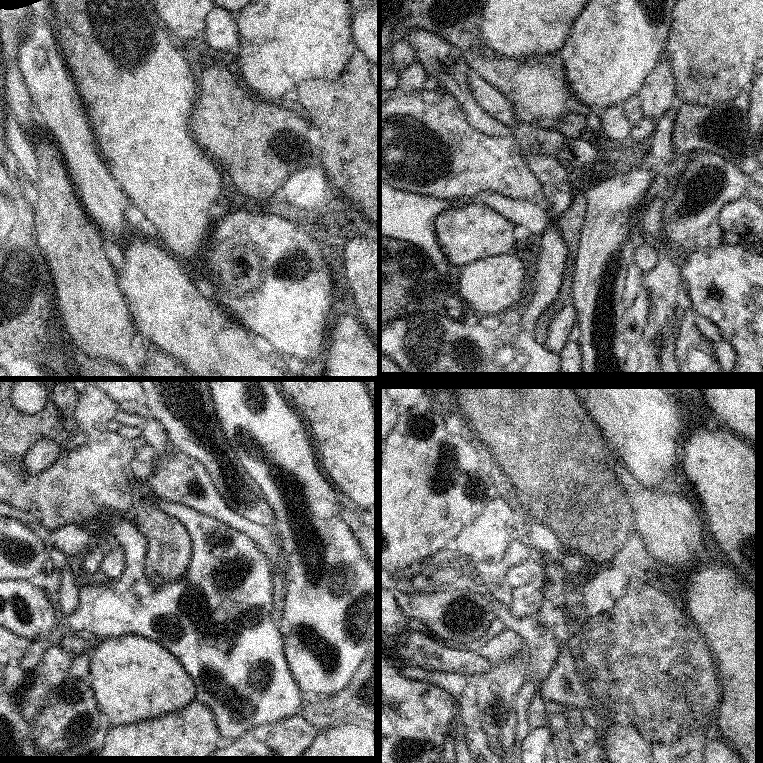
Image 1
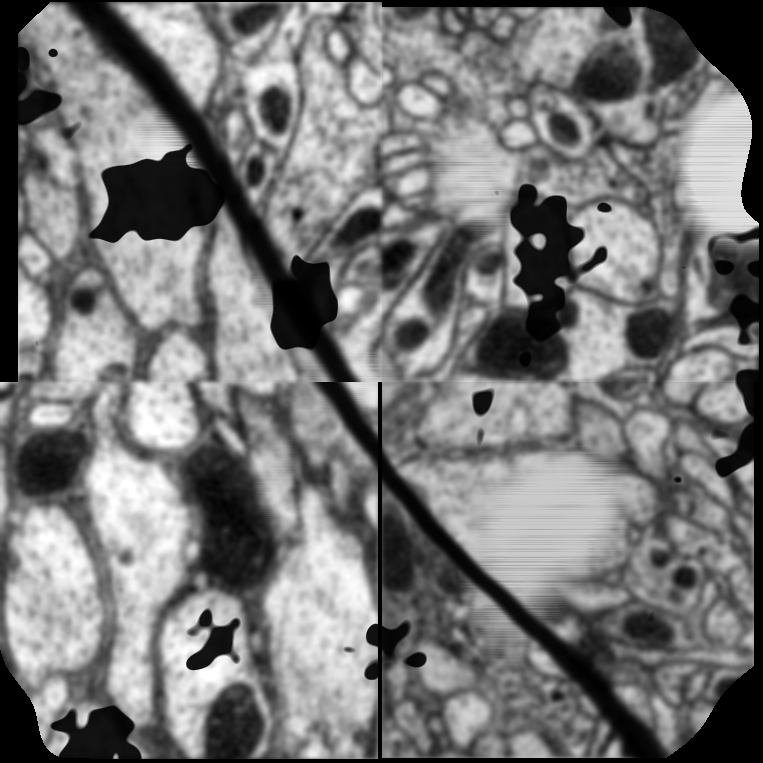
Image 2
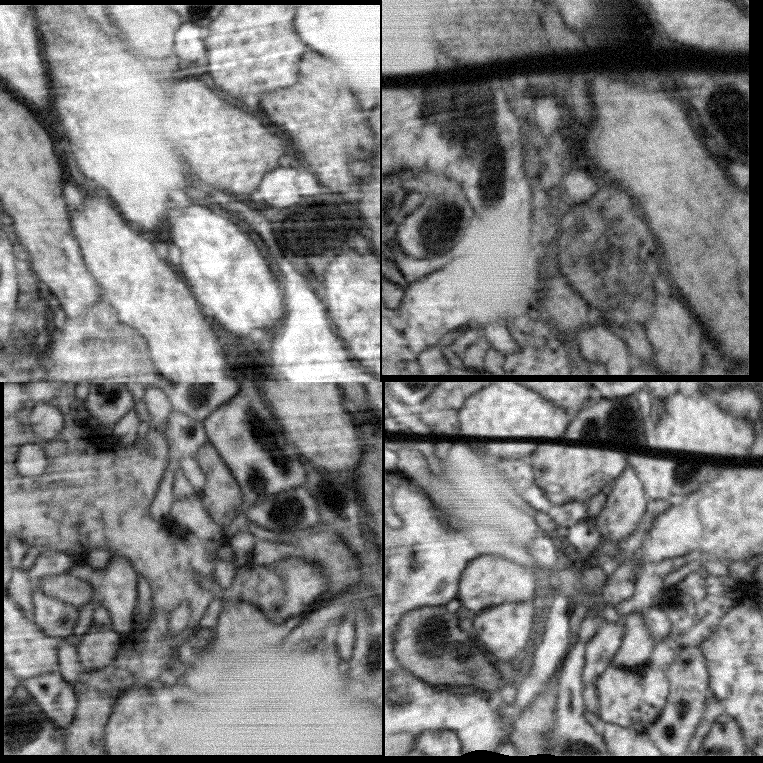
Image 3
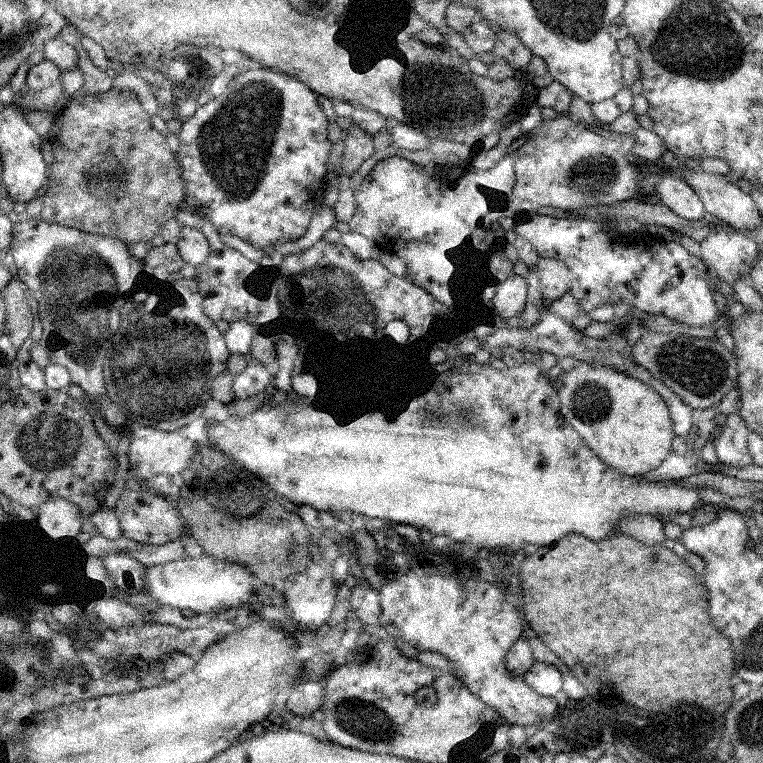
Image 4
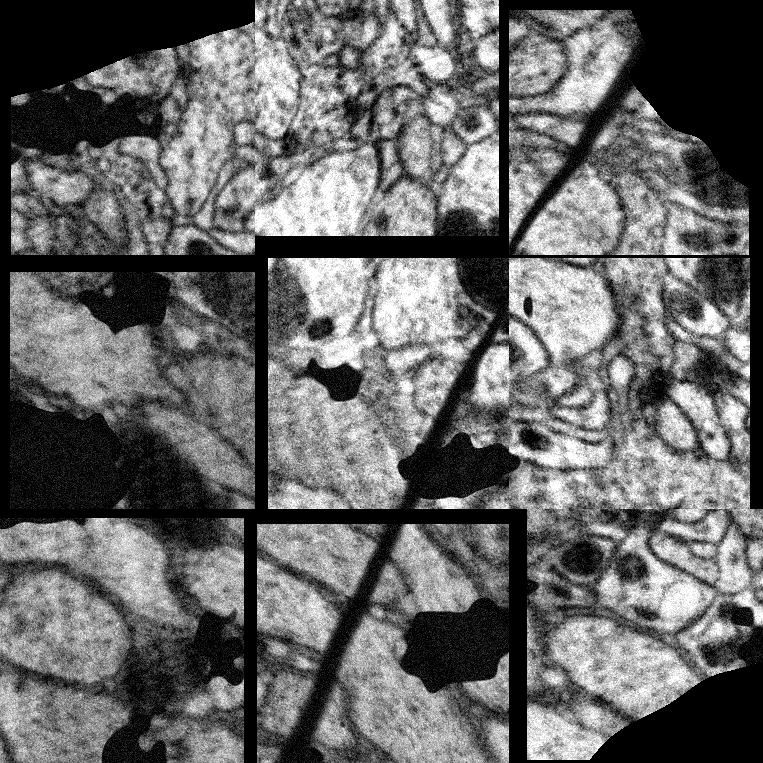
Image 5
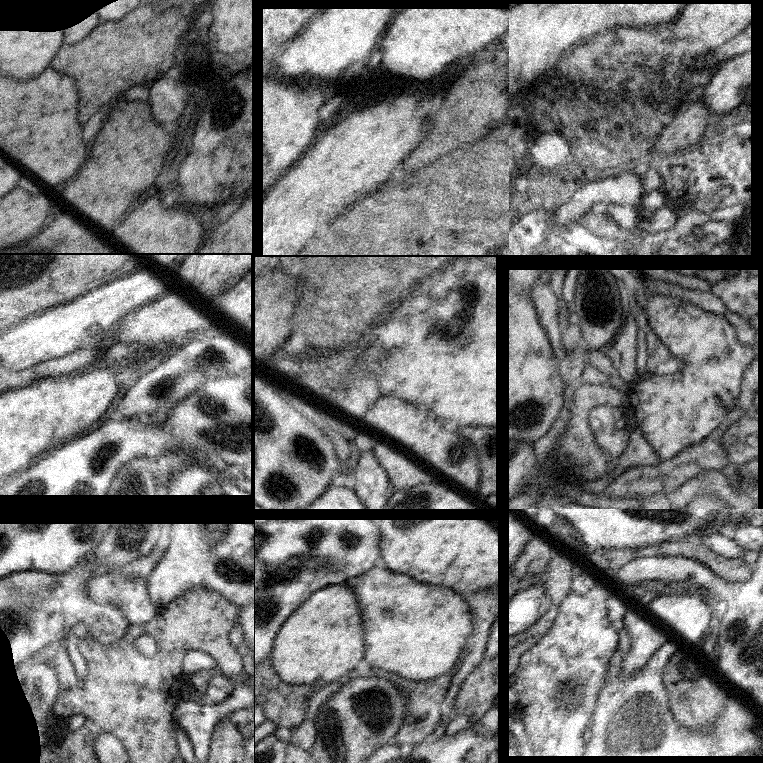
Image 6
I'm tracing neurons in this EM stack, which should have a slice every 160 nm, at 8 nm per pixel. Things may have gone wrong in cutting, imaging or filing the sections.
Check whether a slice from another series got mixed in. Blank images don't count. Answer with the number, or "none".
4

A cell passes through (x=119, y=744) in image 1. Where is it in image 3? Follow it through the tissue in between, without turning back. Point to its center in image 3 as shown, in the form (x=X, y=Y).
(x=503, y=429)

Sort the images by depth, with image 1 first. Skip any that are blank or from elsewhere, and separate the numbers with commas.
1, 6, 3, 5, 2

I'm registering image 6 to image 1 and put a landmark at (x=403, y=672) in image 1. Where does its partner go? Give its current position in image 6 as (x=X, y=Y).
(x=650, y=352)

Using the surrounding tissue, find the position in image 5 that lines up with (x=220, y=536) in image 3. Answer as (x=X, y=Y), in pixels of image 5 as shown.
(x=649, y=514)

